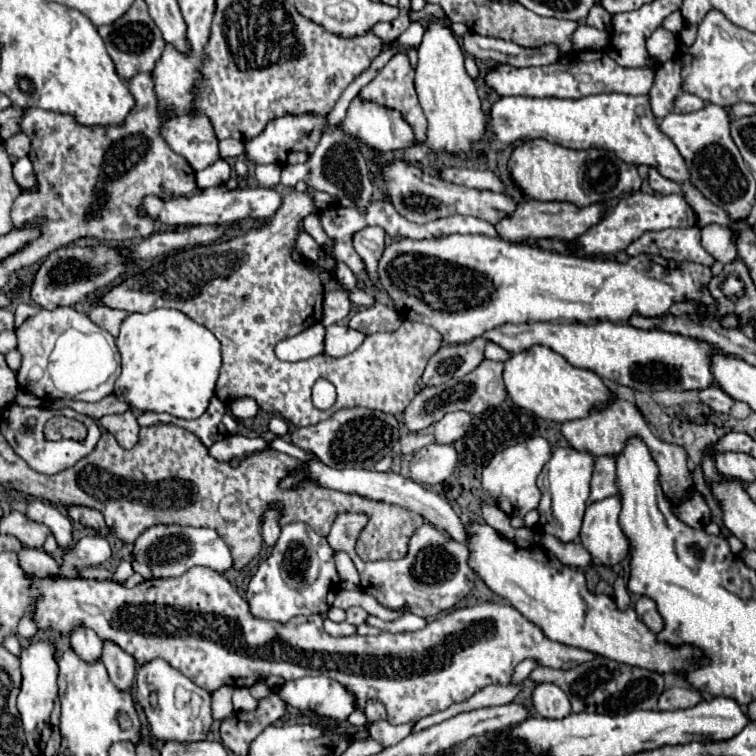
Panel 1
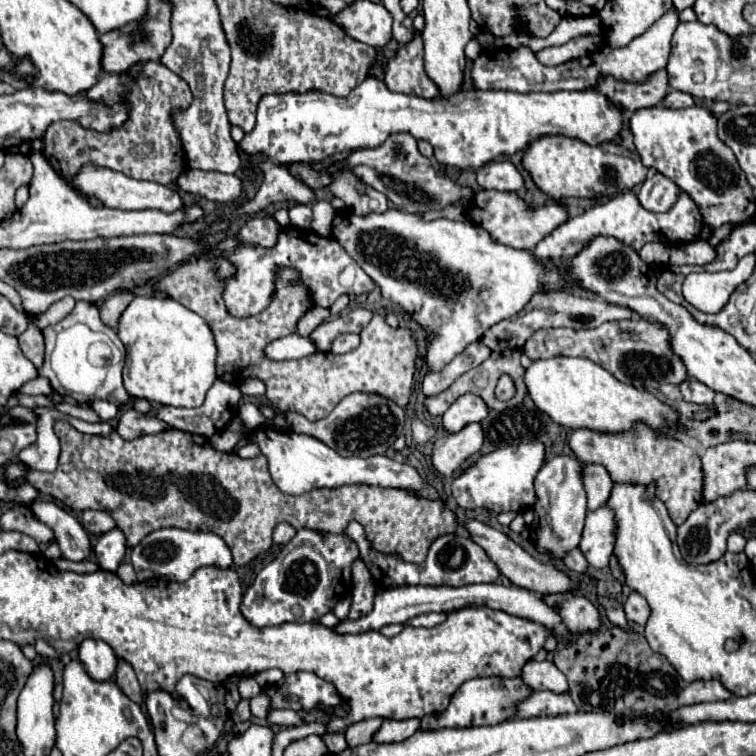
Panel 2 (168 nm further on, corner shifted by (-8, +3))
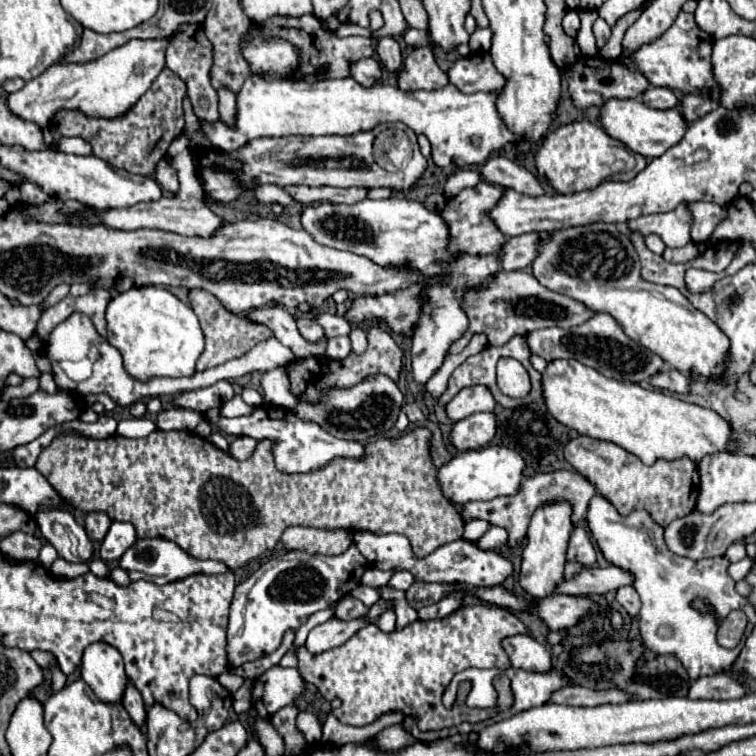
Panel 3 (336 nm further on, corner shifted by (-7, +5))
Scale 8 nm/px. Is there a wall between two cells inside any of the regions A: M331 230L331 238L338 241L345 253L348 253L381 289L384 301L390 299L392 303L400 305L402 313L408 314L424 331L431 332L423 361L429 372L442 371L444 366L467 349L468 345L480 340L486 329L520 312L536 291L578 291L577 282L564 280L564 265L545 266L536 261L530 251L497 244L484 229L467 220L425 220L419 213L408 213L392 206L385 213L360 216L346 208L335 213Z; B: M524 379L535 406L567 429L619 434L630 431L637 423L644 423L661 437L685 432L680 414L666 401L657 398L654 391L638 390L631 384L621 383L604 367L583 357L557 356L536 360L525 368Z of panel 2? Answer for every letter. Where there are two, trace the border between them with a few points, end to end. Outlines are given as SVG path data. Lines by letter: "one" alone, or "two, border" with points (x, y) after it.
A: one
B: one

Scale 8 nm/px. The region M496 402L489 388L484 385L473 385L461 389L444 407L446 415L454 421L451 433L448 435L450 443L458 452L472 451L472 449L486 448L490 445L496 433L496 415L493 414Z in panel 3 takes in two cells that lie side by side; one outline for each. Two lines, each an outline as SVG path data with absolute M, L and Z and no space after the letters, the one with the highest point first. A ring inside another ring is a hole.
M473 385L461 389L444 407L451 421L461 421L473 413L493 412L495 399L489 388L484 385Z
M493 412L473 413L456 421L448 435L458 452L486 448L496 433L496 415Z

